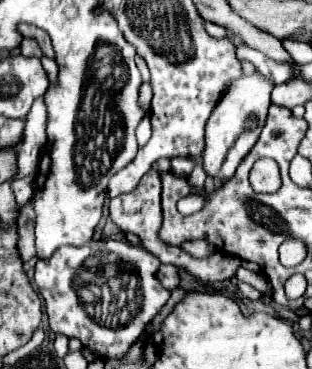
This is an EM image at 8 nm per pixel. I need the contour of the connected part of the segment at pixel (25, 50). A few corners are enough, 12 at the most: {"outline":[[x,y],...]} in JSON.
{"outline":[[30,38],[20,44],[20,56],[42,58],[44,52]]}

